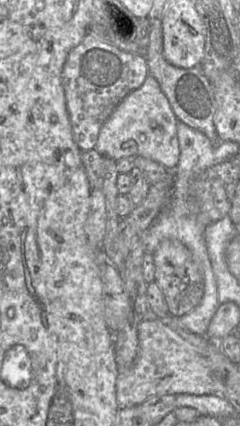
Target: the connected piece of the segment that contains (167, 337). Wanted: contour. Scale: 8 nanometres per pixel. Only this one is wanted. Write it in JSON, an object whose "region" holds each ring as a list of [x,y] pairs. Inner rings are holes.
{"region":[[[142,319],[138,324],[138,338],[138,355],[133,366],[126,371],[118,371],[116,400],[119,409],[140,406],[152,396],[192,394],[224,397],[223,377],[215,373],[214,367],[198,352],[197,347],[164,325],[161,320]]]}

